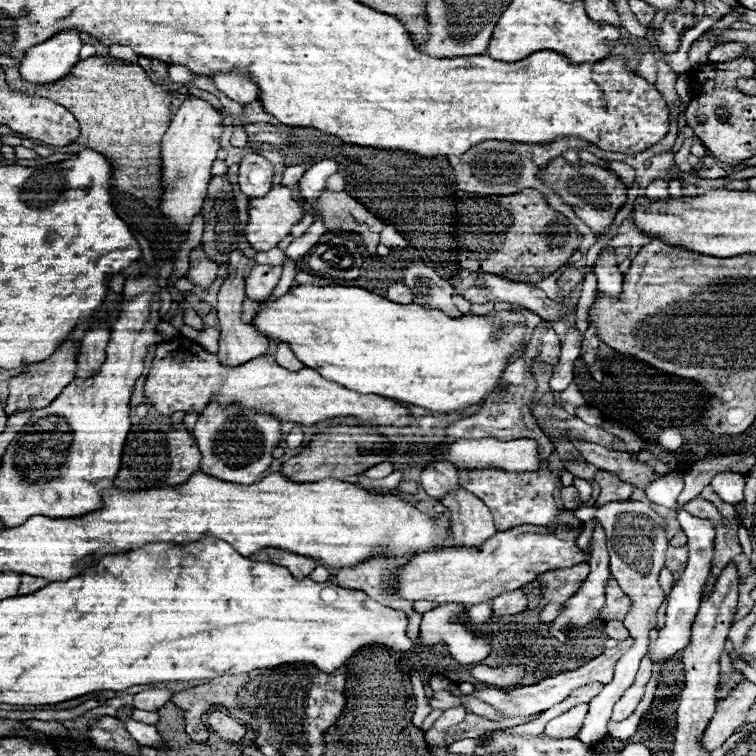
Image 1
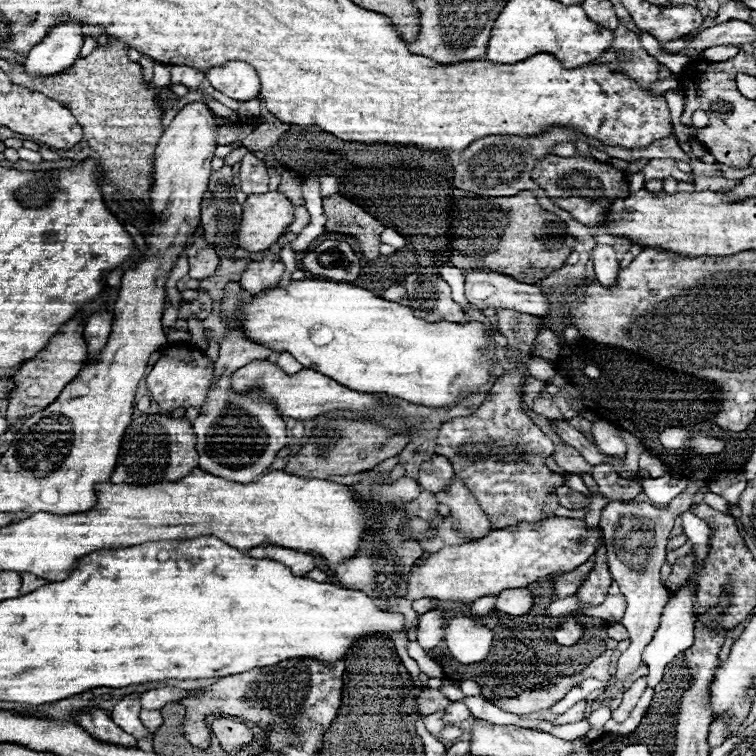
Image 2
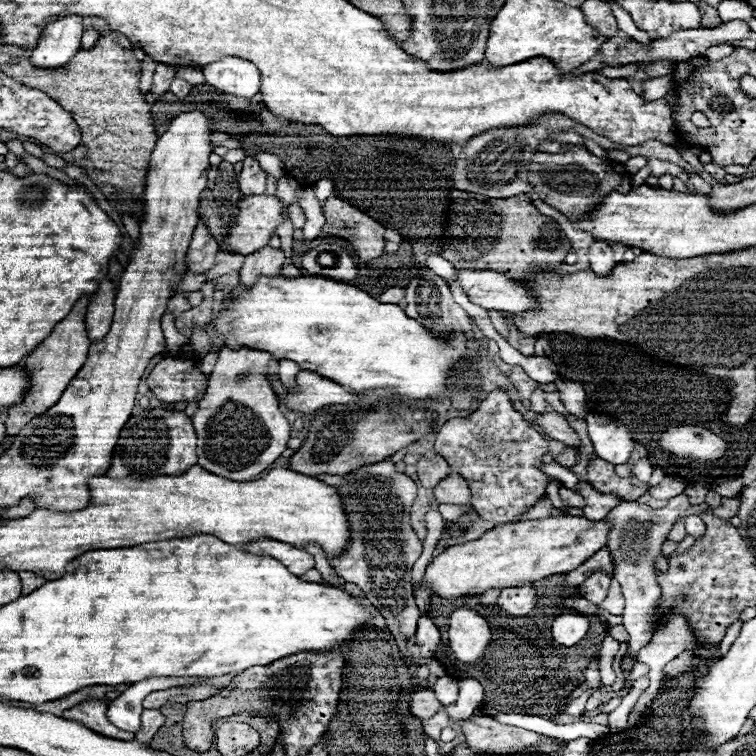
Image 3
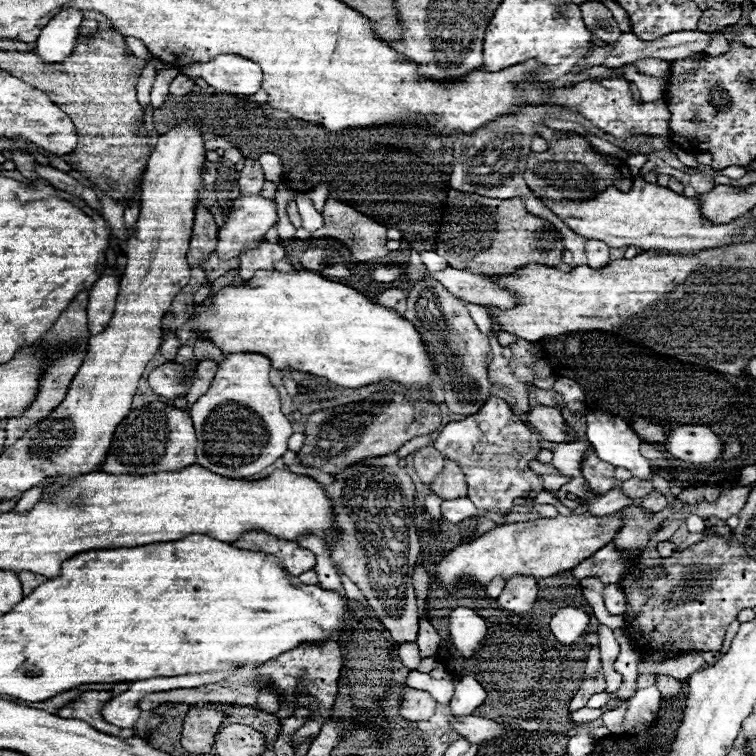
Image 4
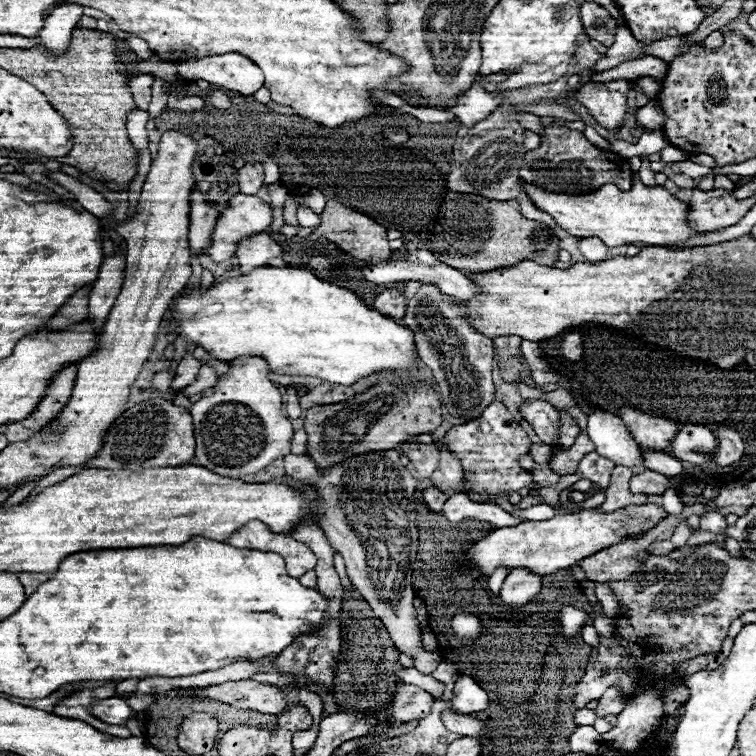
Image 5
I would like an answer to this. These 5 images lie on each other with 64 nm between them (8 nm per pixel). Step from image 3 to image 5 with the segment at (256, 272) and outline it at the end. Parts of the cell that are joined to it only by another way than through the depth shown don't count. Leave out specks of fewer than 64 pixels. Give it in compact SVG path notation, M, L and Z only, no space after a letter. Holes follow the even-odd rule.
M262 232L260 236L248 236L248 240L240 240L236 250L242 272L250 272L252 268L266 266L270 258L280 254L282 254L282 248L272 240L268 232Z

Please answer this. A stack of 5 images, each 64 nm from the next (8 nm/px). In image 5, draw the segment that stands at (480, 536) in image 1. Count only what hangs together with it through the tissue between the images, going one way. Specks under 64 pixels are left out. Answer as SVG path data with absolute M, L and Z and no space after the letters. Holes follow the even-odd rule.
M438 448L440 450L440 464L436 468L436 472L432 474L432 484L446 492L448 496L458 494L458 490L454 490L456 486L462 484L462 468L460 468L460 460L456 460L456 456L452 456L452 452L448 452L446 448Z

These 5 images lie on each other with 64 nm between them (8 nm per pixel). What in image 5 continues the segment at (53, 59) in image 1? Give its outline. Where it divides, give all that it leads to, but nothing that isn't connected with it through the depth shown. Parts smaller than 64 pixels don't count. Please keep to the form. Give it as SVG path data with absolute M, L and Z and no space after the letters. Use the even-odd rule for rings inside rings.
M60 4L46 16L44 28L40 30L40 38L48 52L62 54L68 48L72 30L78 26L80 16L82 8L78 4Z

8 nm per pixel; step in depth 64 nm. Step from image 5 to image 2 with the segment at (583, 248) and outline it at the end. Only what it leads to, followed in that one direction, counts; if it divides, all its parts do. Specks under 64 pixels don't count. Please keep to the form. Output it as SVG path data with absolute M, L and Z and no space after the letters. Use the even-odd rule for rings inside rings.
M596 244L592 250L592 266L596 272L596 278L602 286L614 286L616 274L618 274L618 260L614 256L614 248L606 244Z

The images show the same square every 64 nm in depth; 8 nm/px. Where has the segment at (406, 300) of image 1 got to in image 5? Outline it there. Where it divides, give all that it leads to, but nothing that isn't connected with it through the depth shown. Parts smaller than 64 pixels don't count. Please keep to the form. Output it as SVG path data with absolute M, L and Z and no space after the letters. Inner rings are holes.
M396 288L392 290L384 290L376 296L372 308L376 308L376 312L384 312L384 316L392 316L394 320L400 320L404 316L404 294Z

